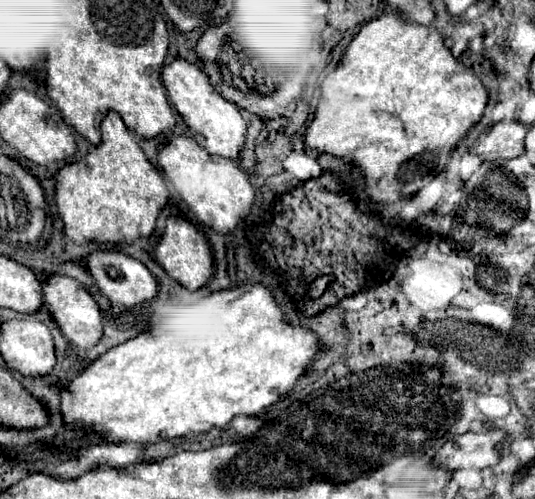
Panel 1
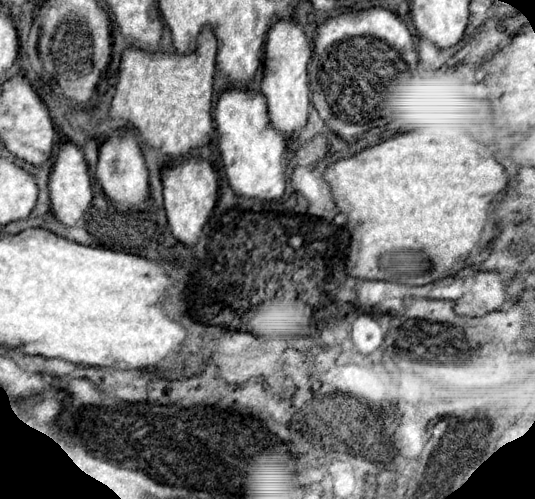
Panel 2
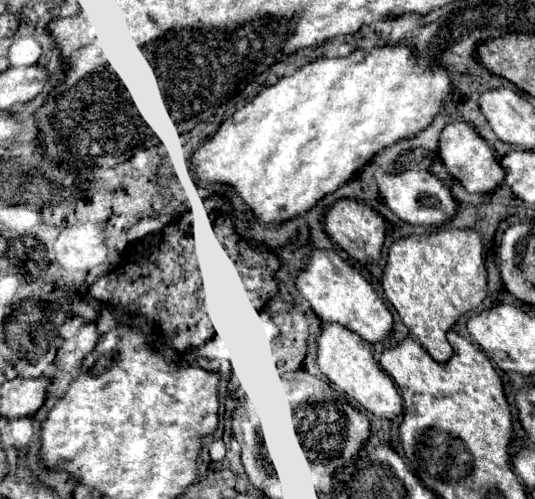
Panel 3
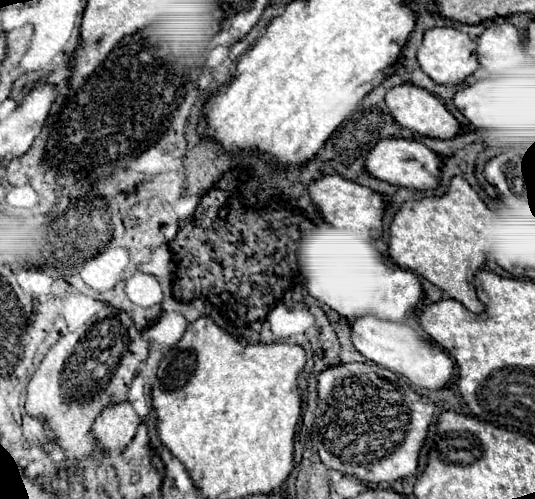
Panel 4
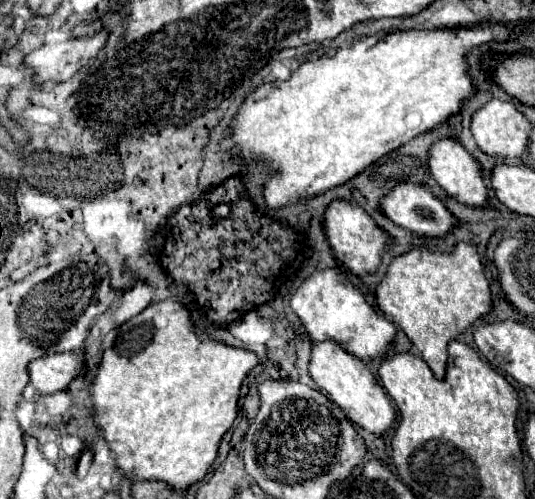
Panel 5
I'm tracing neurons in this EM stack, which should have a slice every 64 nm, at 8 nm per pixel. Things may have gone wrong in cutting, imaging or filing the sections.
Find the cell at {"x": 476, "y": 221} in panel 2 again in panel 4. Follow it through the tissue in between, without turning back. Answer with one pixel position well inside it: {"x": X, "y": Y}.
{"x": 228, "y": 410}

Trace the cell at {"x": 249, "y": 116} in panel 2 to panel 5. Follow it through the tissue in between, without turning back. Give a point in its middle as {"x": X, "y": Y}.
{"x": 331, "y": 308}

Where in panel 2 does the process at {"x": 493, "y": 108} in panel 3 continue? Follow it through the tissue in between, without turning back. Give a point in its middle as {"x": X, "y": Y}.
{"x": 6, "y": 192}

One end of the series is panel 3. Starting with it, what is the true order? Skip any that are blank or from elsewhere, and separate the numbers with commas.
3, 1, 5, 4, 2

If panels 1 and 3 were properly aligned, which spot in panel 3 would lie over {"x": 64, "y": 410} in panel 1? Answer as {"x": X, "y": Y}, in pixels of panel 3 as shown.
{"x": 469, "y": 62}

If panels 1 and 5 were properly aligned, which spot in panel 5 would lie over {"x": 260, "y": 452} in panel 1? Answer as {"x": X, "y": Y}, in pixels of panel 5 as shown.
{"x": 254, "y": 47}

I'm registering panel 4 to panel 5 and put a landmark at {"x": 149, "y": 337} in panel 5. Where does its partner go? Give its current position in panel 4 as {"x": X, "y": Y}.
{"x": 188, "y": 373}

